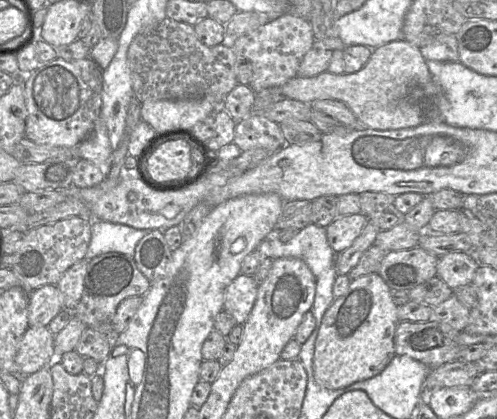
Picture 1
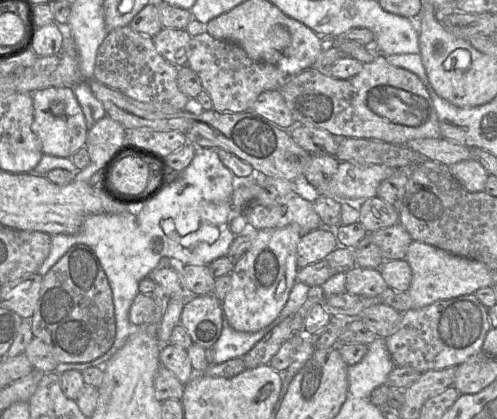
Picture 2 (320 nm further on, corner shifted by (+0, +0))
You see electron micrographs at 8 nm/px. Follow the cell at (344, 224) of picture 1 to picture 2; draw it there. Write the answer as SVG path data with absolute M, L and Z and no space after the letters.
M315 229L302 233L297 245L297 266L304 268L324 260L339 246L336 229Z

